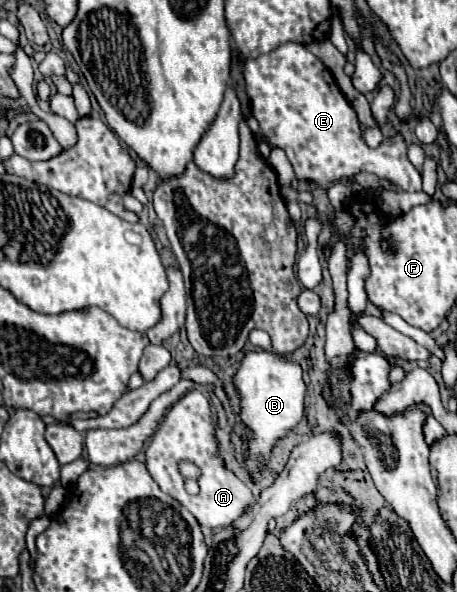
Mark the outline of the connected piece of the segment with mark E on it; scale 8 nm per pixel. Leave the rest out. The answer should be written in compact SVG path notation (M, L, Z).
M283 44L277 50L245 62L243 76L251 98L251 112L261 132L273 148L281 148L297 180L313 182L329 190L339 180L349 180L359 172L373 172L407 192L421 190L422 177L407 158L407 146L395 136L379 148L369 148L361 136L361 126L353 106L339 90L329 68L301 44Z

